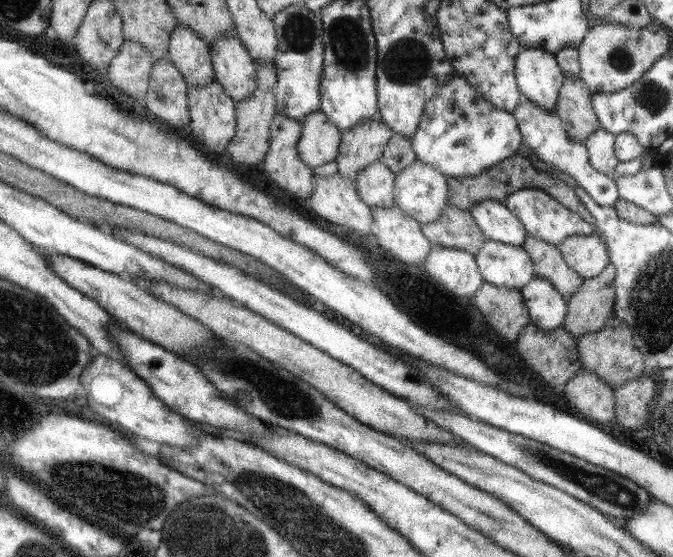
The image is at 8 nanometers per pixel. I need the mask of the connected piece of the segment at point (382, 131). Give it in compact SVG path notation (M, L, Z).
M377 116L364 124L341 133L341 143L336 157L337 173L355 182L360 172L378 162L393 132Z

